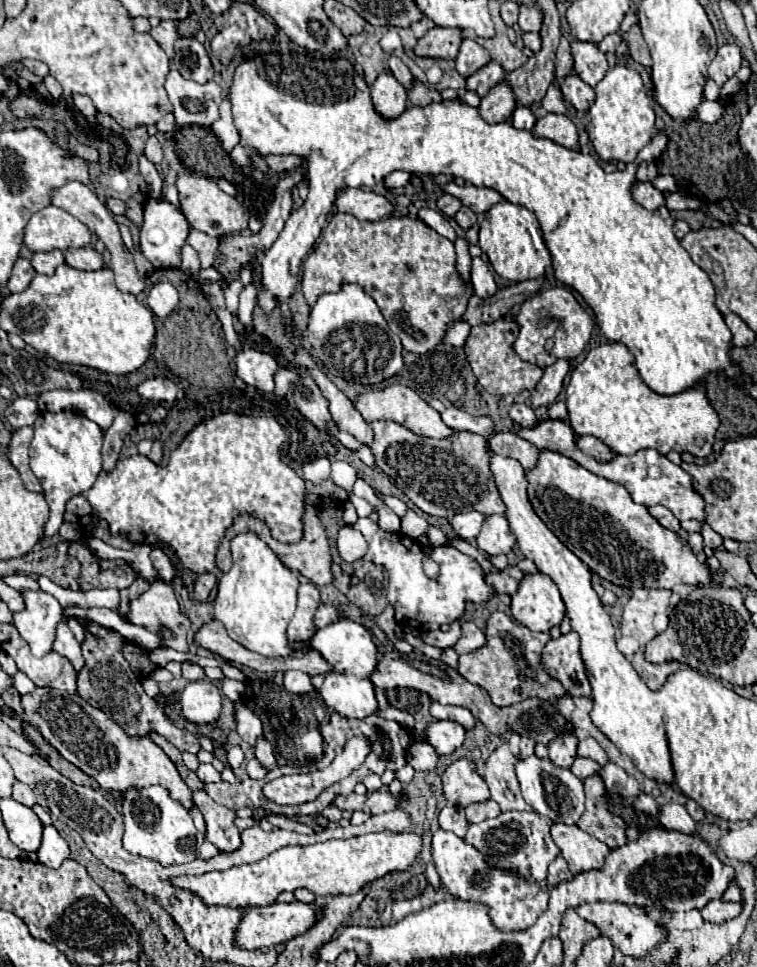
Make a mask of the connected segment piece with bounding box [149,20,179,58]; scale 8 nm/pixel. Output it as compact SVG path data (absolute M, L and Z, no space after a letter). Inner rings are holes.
M165 20L165 22L161 22L157 28L151 28L149 34L151 34L153 40L165 50L165 54L167 54L169 58L173 58L173 44L175 44L175 40L179 38L179 36L177 36L175 22L173 22L173 20Z

